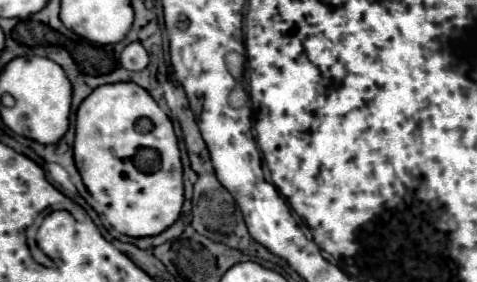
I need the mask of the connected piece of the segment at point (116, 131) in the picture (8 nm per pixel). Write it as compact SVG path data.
M115 82L95 88L77 108L73 156L83 184L91 195L88 204L99 215L104 214L111 227L125 236L155 236L169 228L181 214L183 180L179 146L173 124L157 106L151 94L135 82Z

